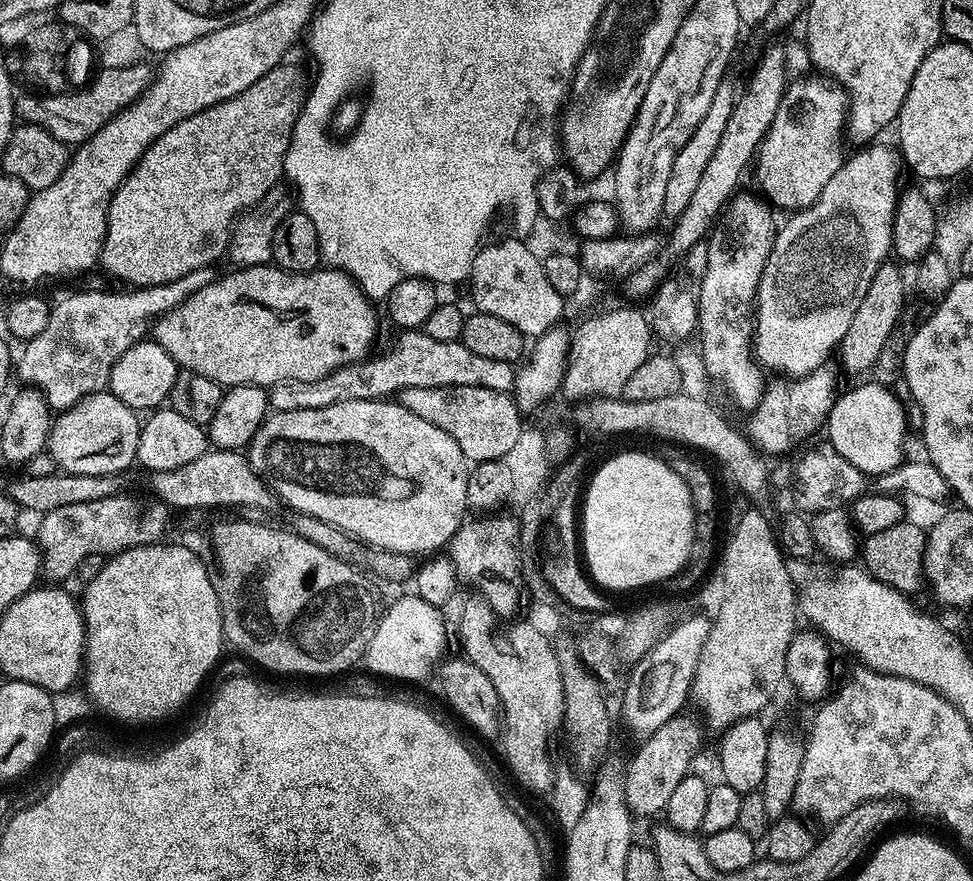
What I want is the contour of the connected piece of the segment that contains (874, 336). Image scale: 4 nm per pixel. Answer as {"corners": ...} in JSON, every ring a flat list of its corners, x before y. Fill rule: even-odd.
{"corners":[[885,262,878,266,874,278,870,278,870,286,862,298,854,319,838,345,840,364,852,376,860,376,868,372,880,360,896,323,900,320,900,311,904,308,904,276,900,273,901,265,896,262]]}

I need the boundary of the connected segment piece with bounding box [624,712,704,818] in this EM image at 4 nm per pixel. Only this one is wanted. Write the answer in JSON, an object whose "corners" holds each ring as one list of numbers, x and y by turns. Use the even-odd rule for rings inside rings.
{"corners":[[686,712,663,723,658,730,649,733,647,740,625,767,626,798,628,808,635,817,652,816,667,809,672,791,689,775,691,764,697,756,704,734,699,720]]}

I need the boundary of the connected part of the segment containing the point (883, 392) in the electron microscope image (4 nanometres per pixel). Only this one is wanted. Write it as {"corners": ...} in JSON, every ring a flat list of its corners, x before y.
{"corners":[[860,384,850,389,845,396,844,393,837,395,832,413,826,421,826,440,865,477,875,478,905,462,904,431,907,428,904,408,890,389,880,384]]}

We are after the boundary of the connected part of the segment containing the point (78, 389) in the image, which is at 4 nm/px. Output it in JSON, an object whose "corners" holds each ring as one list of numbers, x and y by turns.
{"corners":[[211,267,199,268,169,284,124,290,128,292,72,292,62,297,52,304,46,330,23,345,18,376,20,372,24,384,39,391,52,410,72,408,82,397,105,391,114,362,145,339,160,317,209,284,212,271]]}

